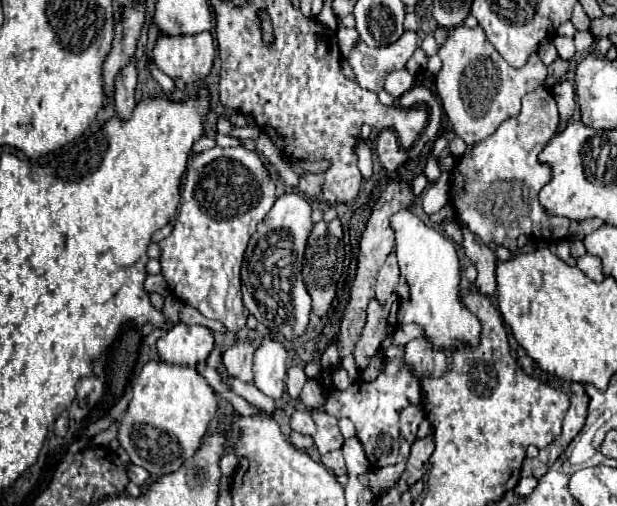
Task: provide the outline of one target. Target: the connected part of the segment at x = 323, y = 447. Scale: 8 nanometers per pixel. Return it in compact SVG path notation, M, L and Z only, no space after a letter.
M313 409L309 413L311 413L311 417L313 417L315 425L317 425L317 433L313 435L317 451L321 455L325 455L329 451L339 449L345 439L341 435L339 427L337 427L337 419L333 415L327 415L325 411L317 411L317 409Z

